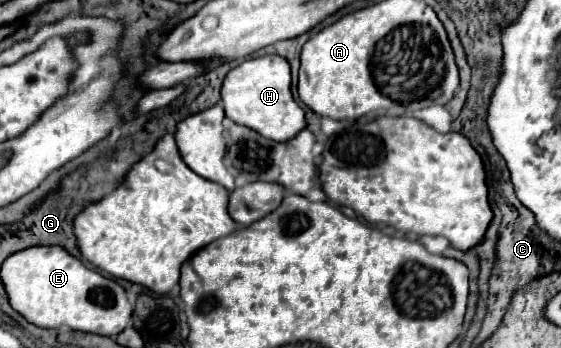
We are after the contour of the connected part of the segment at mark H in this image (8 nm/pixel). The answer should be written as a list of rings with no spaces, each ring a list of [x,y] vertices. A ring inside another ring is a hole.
[[[270,54],[242,62],[226,74],[220,94],[224,112],[232,122],[244,124],[270,140],[290,140],[300,128],[306,126],[304,110],[294,102],[290,92],[290,64],[284,56]]]

